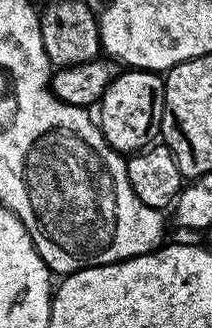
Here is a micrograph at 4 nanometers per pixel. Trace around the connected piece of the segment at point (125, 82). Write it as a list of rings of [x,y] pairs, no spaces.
[[[124,72],[111,81],[108,90],[101,95],[99,127],[101,136],[112,151],[118,154],[137,154],[155,136],[155,129],[161,123],[165,81],[153,72]]]

